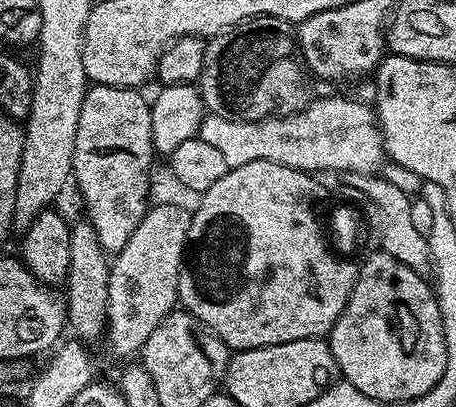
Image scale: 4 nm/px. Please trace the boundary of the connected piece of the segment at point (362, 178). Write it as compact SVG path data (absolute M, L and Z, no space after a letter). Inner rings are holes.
M377 173L372 174L348 174L344 178L345 185L356 188L363 199L370 201L374 209L376 225L380 228L380 250L381 253L400 260L412 272L423 276L431 273L430 245L426 235L419 232L412 221L412 198L404 192L404 188L396 188L388 180L384 180Z

